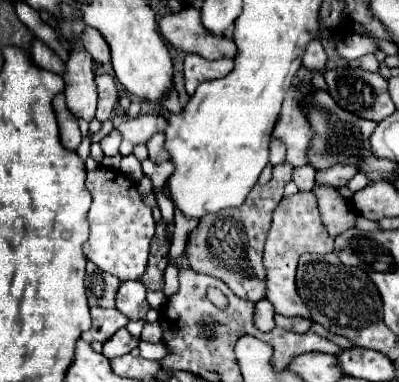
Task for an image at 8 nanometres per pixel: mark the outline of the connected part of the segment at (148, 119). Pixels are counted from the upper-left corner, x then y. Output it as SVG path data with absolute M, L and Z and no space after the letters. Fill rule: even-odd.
M138 115L138 117L130 117L126 121L122 121L118 125L118 131L122 133L122 145L120 145L120 155L130 155L132 149L140 143L146 141L146 133L156 133L156 131L164 131L168 127L168 119L160 117L160 115Z

